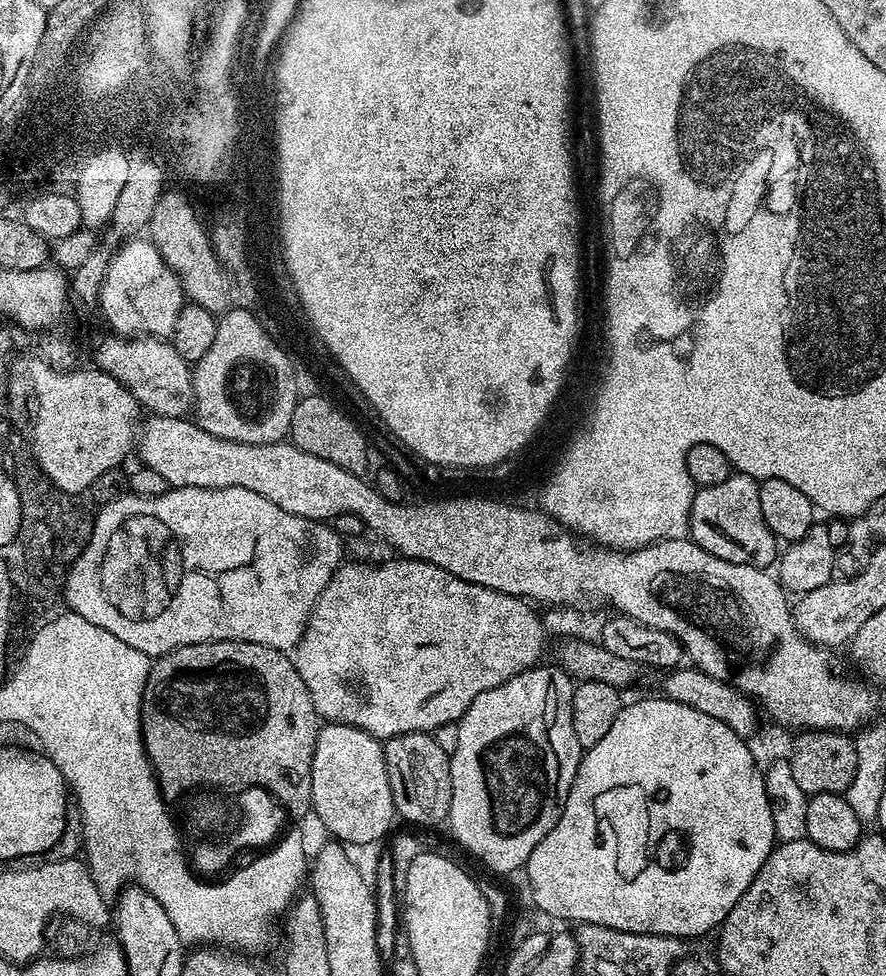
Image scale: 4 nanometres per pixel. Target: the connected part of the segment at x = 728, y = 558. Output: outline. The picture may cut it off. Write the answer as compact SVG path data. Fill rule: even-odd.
M739 474L728 476L726 482L718 482L718 486L696 488L692 508L688 511L688 530L692 543L714 554L714 558L722 558L726 562L763 569L775 565L778 560L778 541L770 526L766 526L766 518L762 518L759 489L758 481Z

